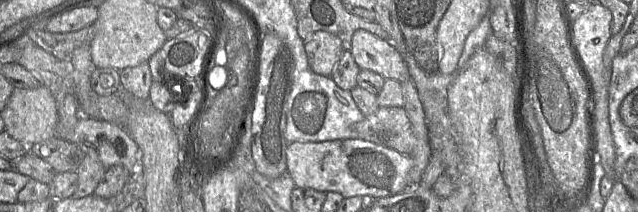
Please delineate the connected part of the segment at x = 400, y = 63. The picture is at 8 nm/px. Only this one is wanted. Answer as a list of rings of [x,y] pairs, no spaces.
[[[358,29],[352,35],[350,52],[360,69],[374,71],[384,79],[398,82],[411,79],[403,57],[388,39]]]

